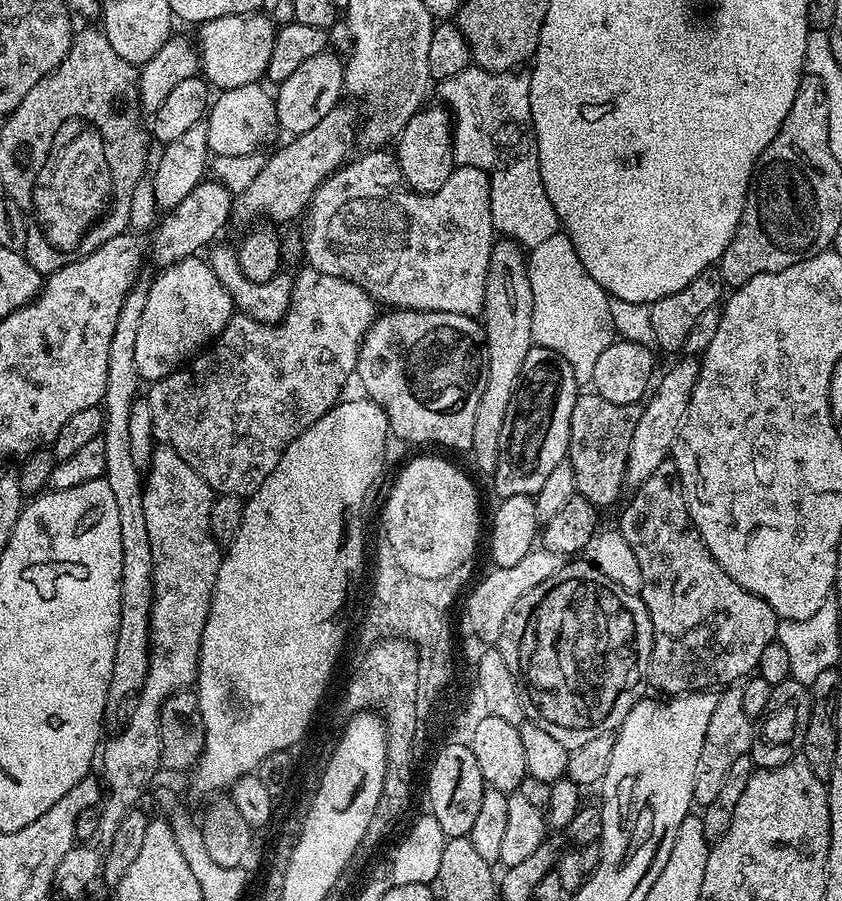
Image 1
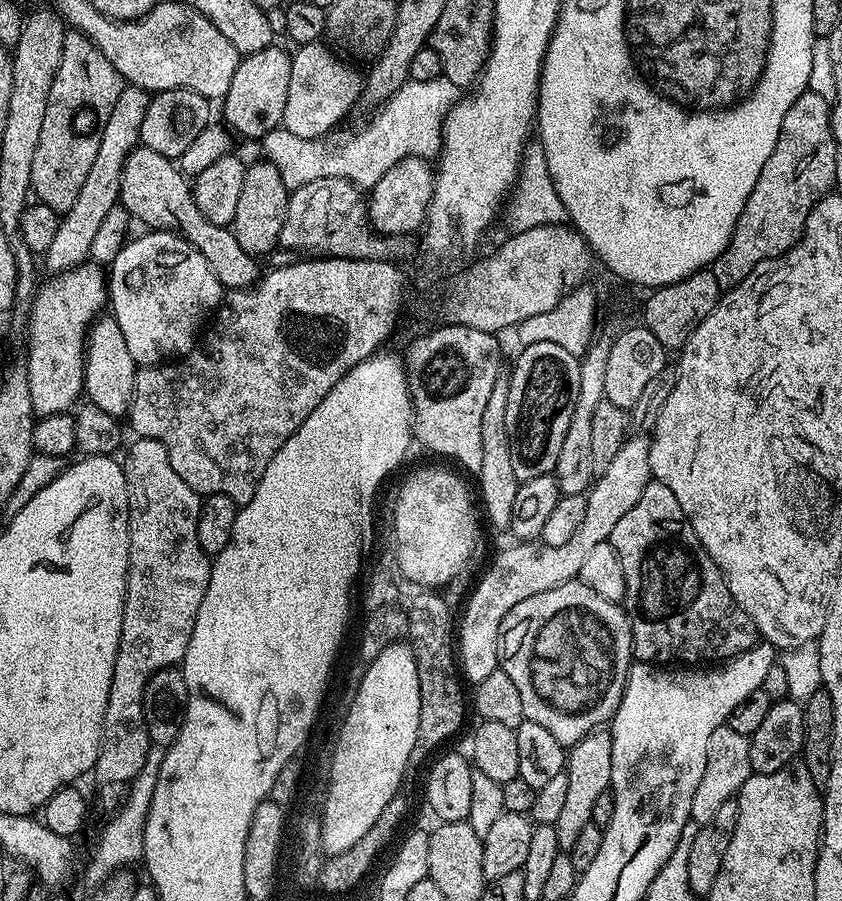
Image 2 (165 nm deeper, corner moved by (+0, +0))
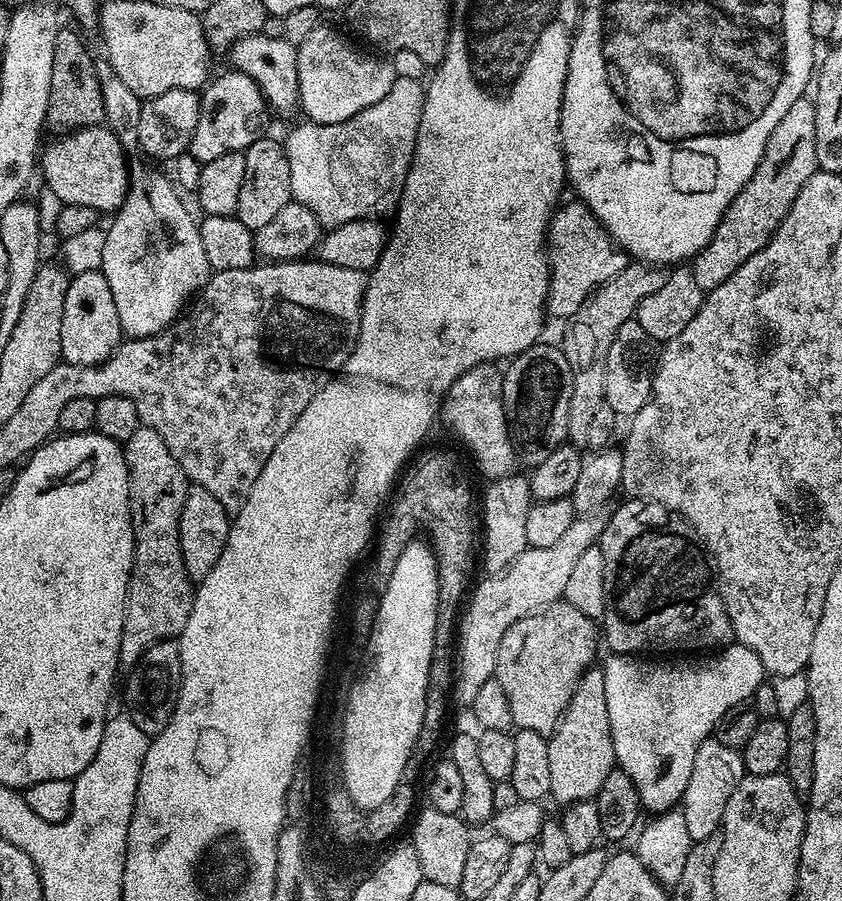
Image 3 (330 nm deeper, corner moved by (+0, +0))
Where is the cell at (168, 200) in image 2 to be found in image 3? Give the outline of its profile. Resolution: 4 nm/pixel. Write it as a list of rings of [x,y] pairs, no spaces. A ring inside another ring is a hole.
[[[107,126],[77,128],[53,144],[45,143],[38,156],[38,168],[44,172],[48,188],[61,205],[90,206],[99,214],[114,214],[128,194],[130,163],[126,150]]]

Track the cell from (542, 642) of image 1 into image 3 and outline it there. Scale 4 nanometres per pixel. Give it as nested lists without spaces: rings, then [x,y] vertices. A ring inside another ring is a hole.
[[[567,602],[551,604],[532,616],[522,618],[502,634],[502,642],[498,646],[498,662],[494,679],[502,682],[502,691],[510,702],[510,714],[514,714],[514,725],[517,729],[534,730],[543,736],[551,736],[560,719],[564,716],[566,706],[576,689],[576,683],[582,674],[593,667],[596,656],[596,640],[598,644],[598,624],[582,610],[574,610]]]

